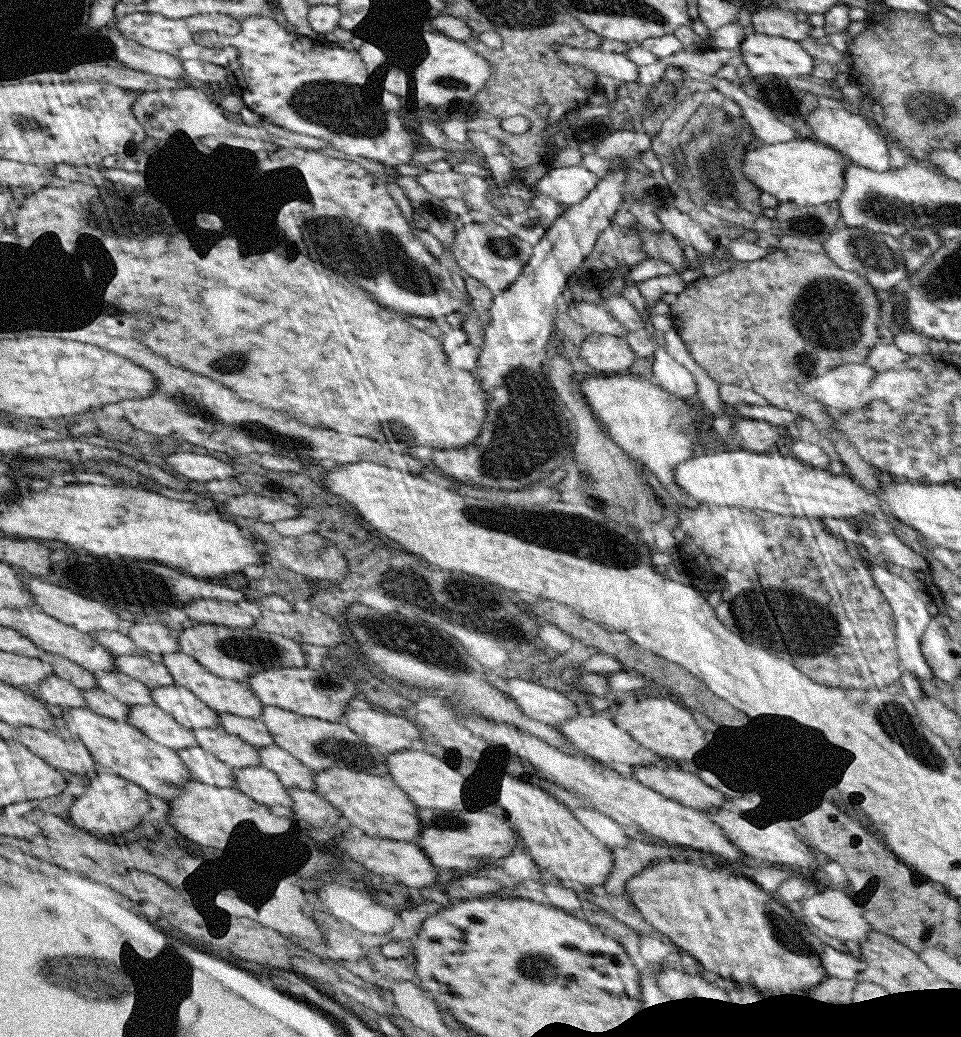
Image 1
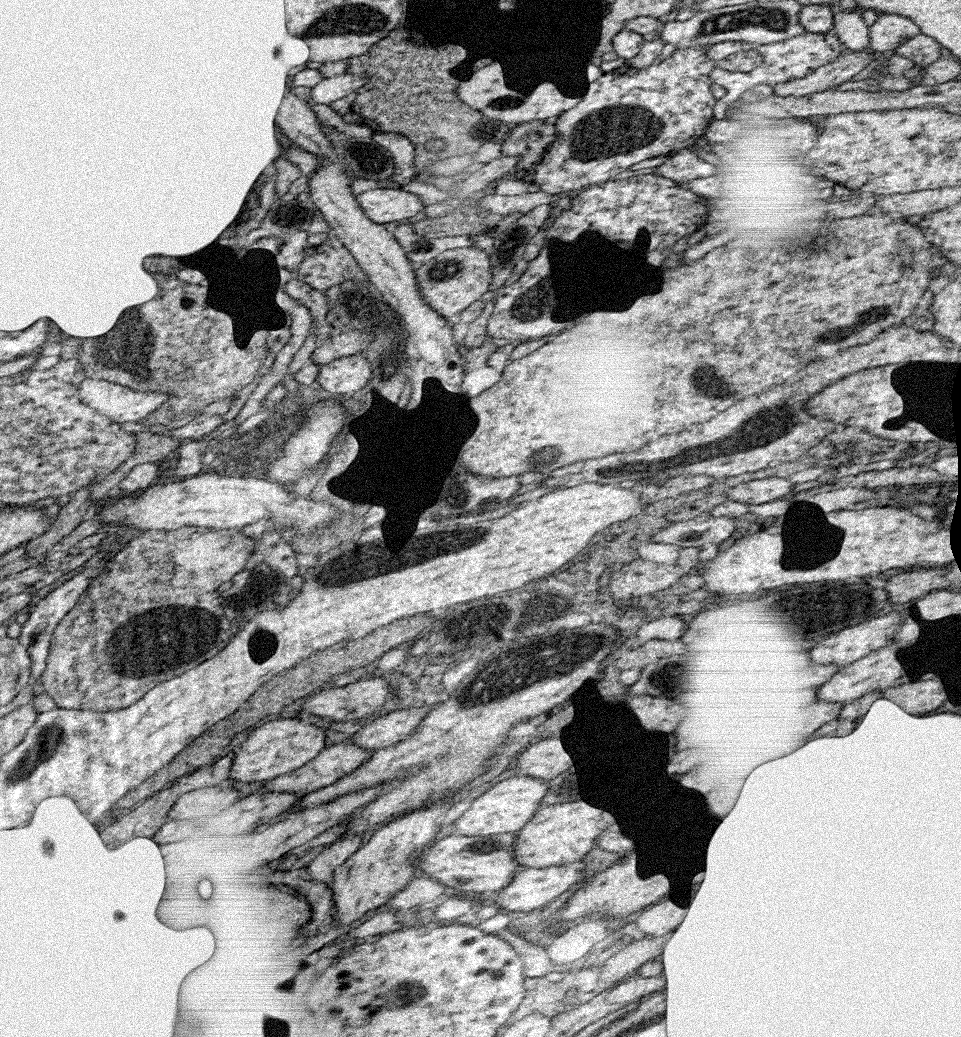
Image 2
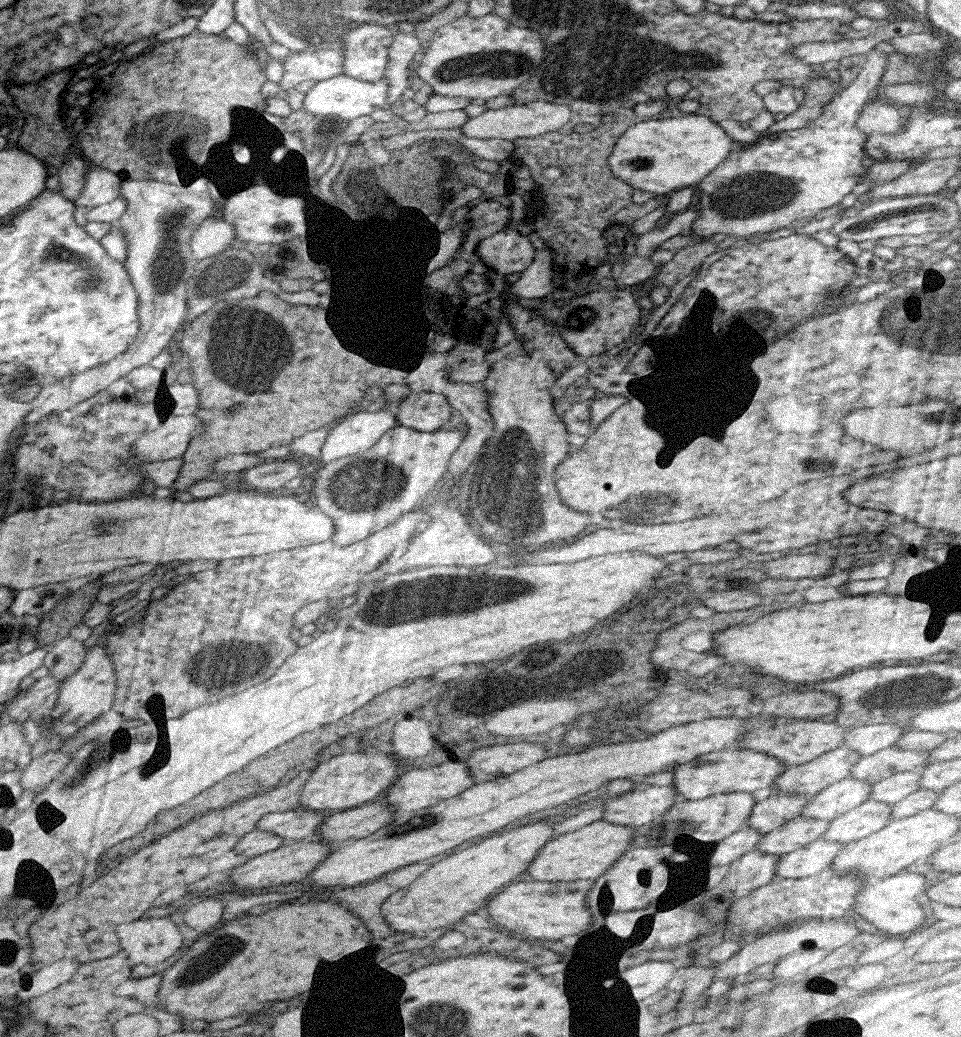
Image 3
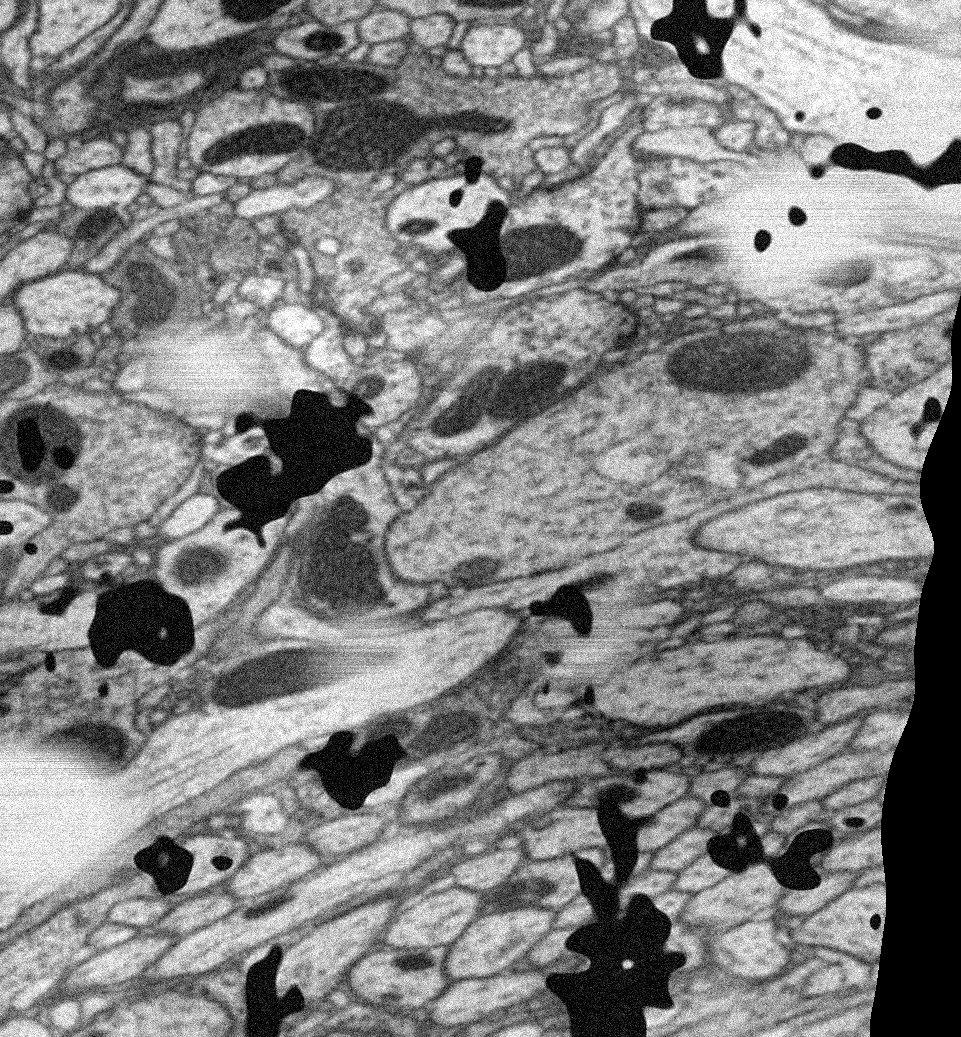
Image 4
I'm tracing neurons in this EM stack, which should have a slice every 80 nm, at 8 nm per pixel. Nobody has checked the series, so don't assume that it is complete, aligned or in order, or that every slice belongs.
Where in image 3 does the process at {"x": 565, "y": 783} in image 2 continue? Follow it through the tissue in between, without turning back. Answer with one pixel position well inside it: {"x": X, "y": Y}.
{"x": 702, "y": 823}

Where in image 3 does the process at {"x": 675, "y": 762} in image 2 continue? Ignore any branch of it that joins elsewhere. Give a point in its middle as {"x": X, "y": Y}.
{"x": 780, "y": 807}

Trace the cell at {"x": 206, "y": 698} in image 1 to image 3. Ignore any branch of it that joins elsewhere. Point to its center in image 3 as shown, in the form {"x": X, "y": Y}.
{"x": 808, "y": 778}

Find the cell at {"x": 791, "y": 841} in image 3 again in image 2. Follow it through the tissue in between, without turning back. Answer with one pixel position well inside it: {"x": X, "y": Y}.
{"x": 698, "y": 782}

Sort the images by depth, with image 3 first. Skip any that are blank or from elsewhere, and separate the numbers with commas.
3, 4, 1, 2

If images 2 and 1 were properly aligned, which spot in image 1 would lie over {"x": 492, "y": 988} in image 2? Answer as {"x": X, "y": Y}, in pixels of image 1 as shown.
{"x": 452, "y": 966}

